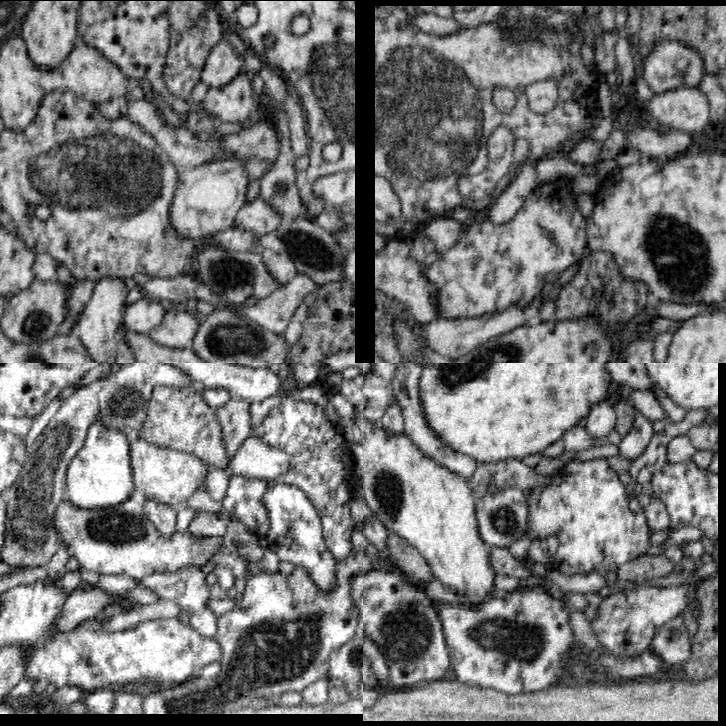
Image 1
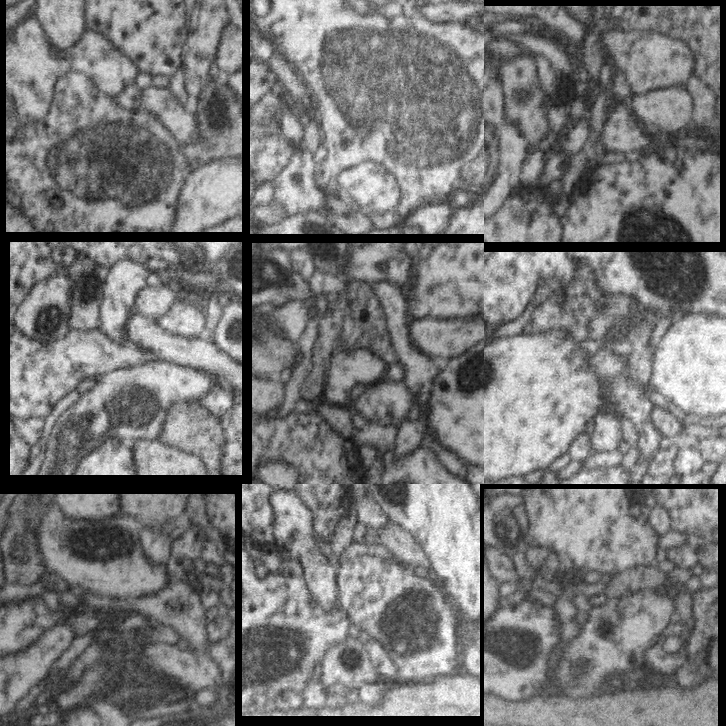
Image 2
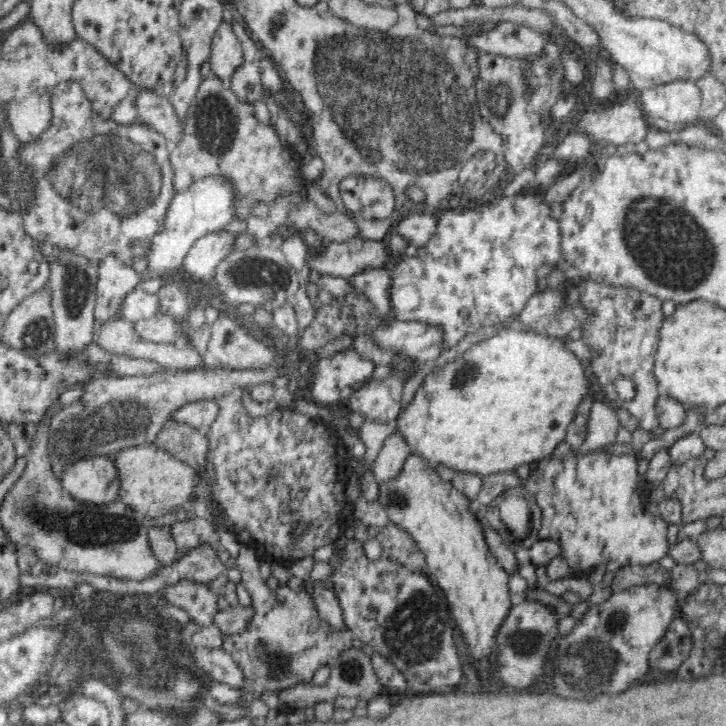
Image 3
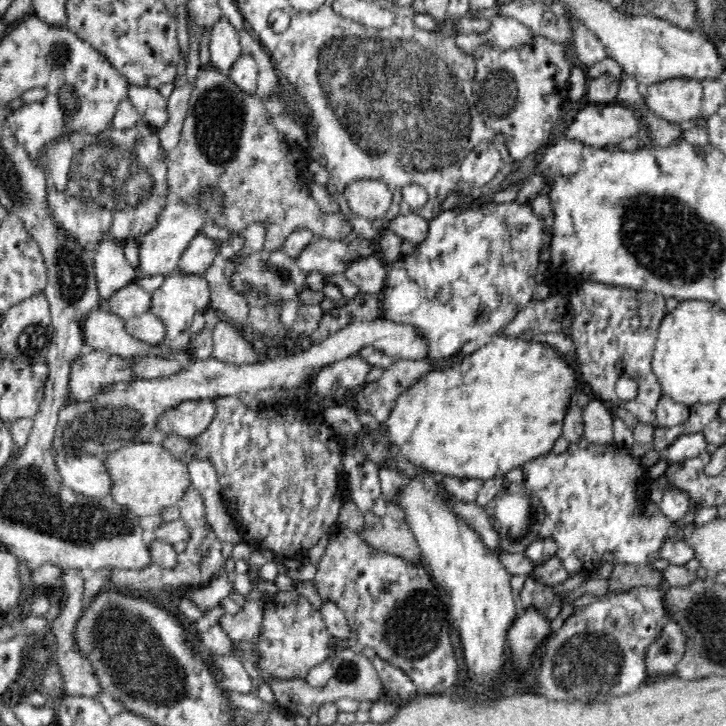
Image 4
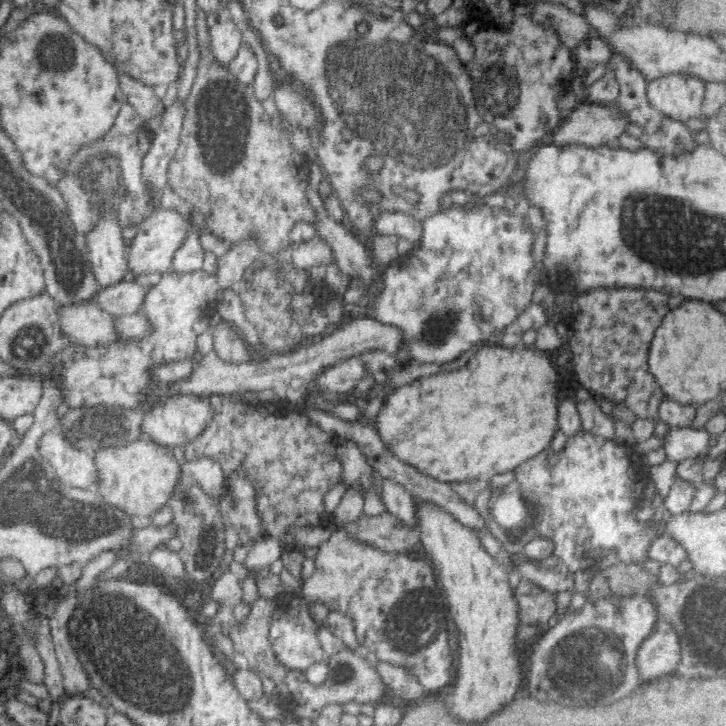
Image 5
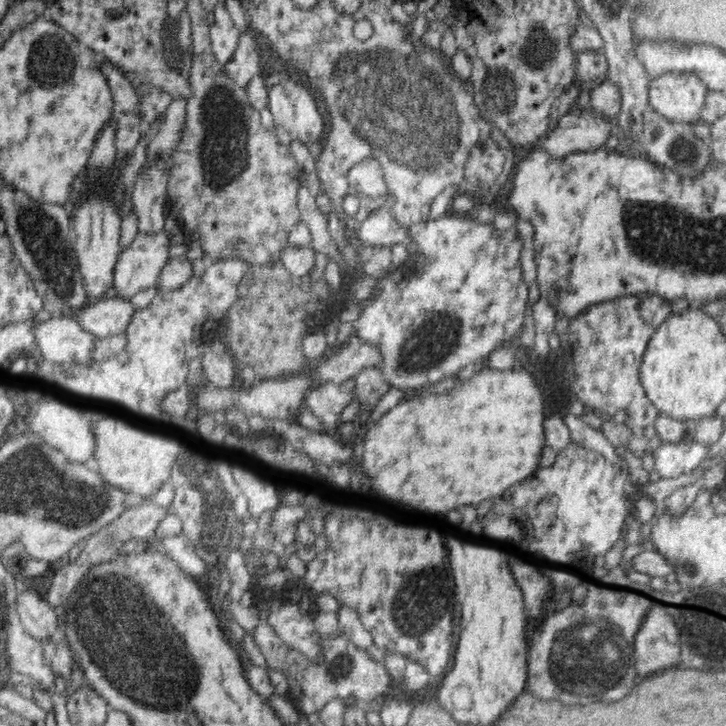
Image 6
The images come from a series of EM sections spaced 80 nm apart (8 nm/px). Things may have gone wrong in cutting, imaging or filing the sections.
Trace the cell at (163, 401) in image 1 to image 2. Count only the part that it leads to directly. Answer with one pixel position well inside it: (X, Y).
(188, 427)

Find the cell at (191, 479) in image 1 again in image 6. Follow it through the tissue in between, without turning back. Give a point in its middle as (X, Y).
(139, 455)

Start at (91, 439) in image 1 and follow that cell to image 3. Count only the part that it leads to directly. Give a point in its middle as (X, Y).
(92, 480)

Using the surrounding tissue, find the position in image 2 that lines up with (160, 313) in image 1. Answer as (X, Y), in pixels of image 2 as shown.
(177, 304)

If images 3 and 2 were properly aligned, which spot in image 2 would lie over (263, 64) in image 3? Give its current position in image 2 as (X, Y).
(270, 55)

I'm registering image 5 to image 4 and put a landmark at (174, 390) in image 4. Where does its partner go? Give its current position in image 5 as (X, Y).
(174, 390)

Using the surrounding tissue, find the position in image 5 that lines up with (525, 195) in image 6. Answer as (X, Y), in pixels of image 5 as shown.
(527, 189)

